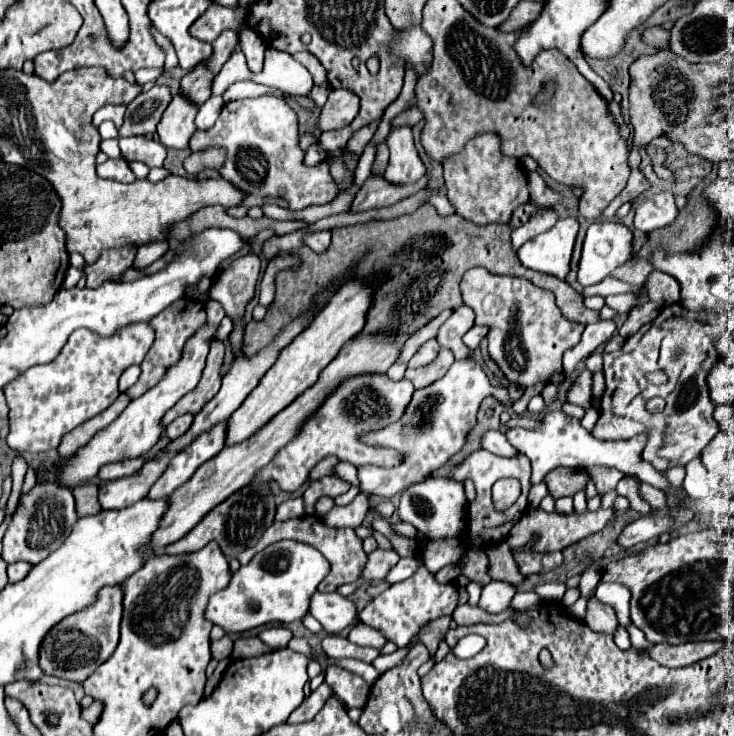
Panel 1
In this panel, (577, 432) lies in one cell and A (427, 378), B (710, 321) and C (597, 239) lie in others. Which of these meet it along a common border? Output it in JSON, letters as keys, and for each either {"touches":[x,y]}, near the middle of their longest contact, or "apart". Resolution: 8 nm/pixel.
{"A":"apart","B":{"touches":[630,439]},"C":"apart"}

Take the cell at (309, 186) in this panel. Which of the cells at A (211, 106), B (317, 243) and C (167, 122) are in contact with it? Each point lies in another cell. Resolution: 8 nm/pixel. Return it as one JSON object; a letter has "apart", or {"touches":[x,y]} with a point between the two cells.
{"A":{"touches":[214,123]},"B":"apart","C":{"touches":[191,137]}}

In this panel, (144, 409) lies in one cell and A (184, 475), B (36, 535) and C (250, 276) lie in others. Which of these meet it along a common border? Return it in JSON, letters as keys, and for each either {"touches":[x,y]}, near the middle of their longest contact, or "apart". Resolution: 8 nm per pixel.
{"A":"apart","B":{"touches":[62,485]},"C":{"touches":[221,306]}}

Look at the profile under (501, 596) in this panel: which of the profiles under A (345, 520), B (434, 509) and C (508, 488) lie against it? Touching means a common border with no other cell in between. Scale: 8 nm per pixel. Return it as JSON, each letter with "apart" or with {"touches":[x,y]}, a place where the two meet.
{"A":"apart","B":"apart","C":"apart"}

